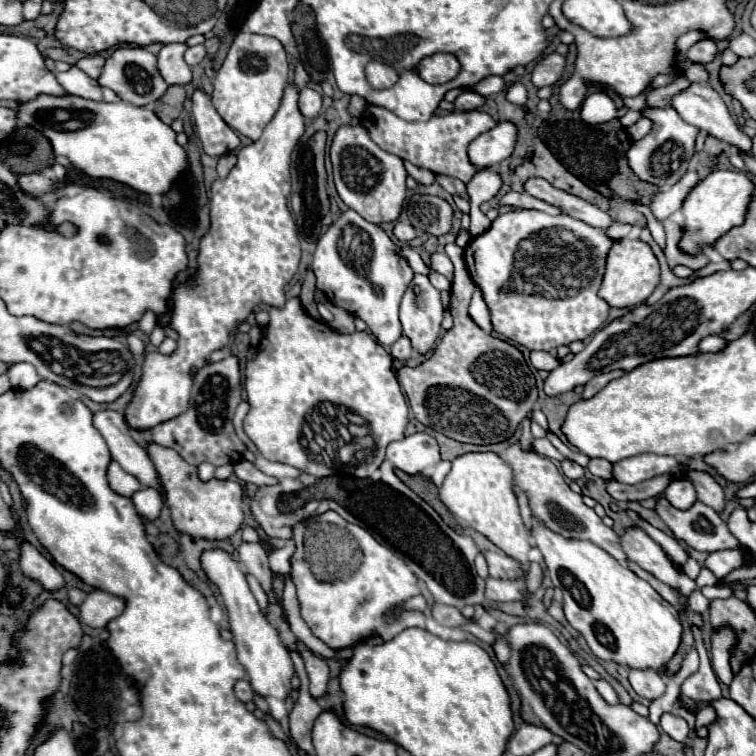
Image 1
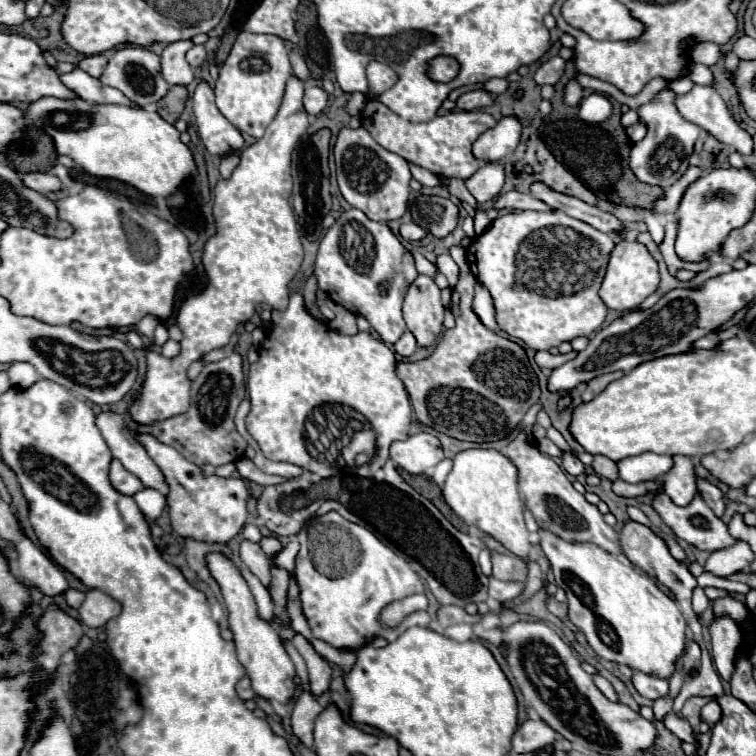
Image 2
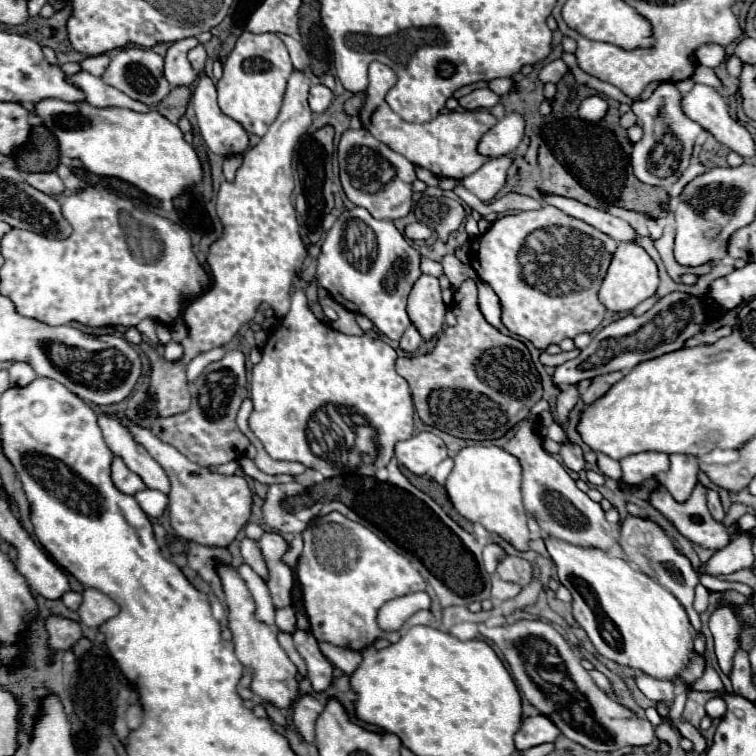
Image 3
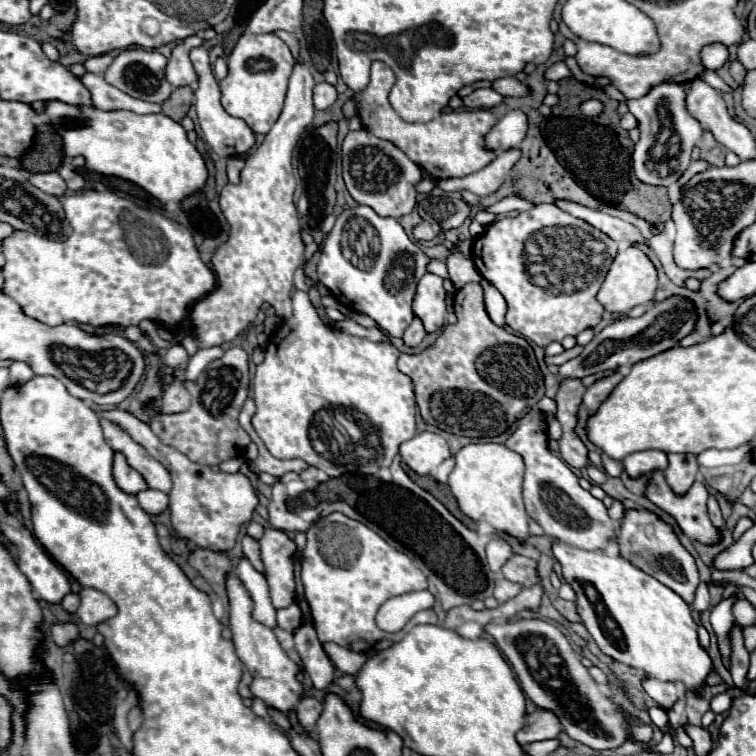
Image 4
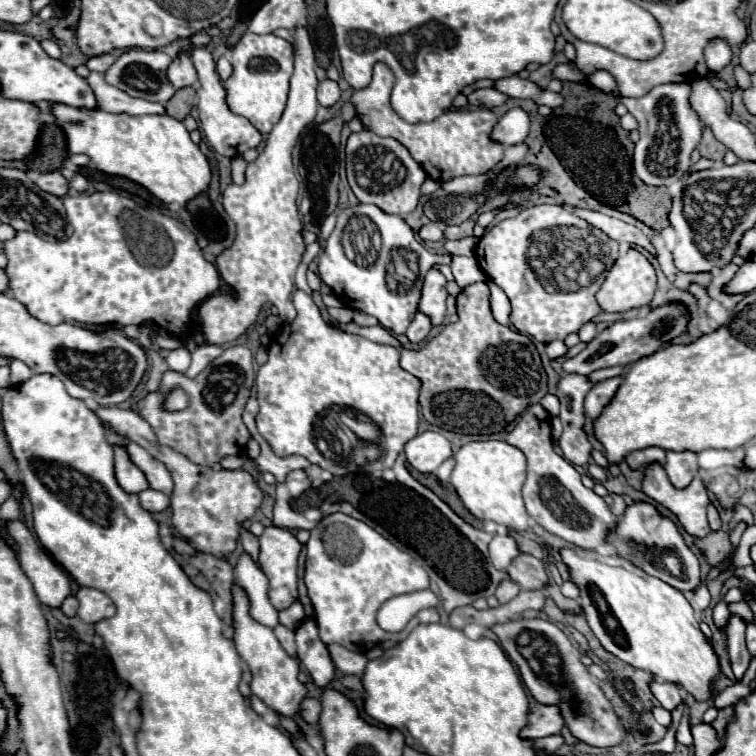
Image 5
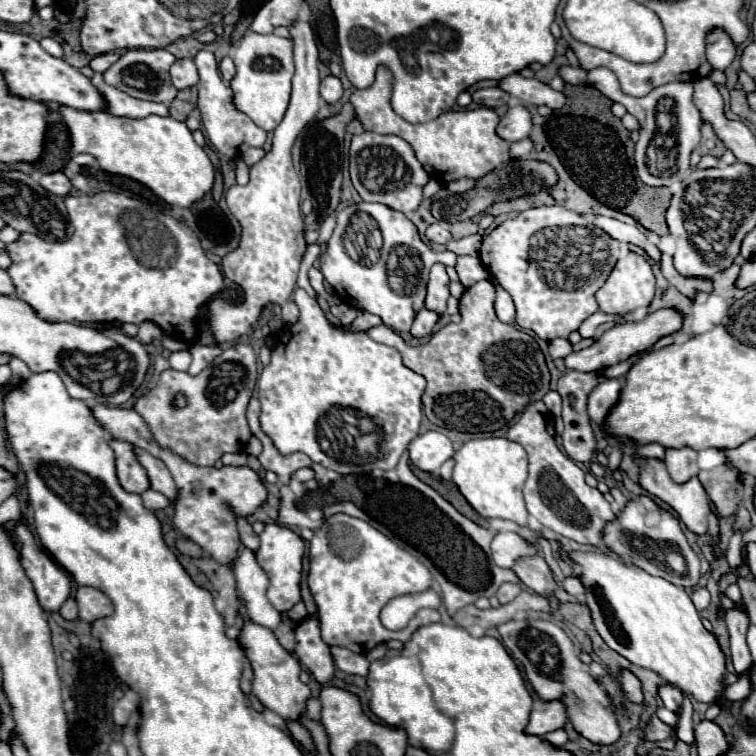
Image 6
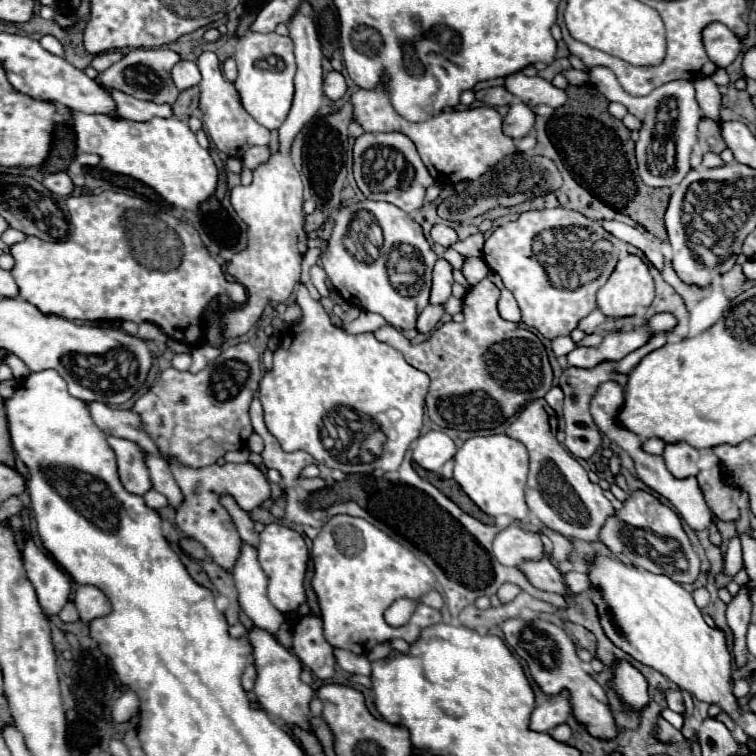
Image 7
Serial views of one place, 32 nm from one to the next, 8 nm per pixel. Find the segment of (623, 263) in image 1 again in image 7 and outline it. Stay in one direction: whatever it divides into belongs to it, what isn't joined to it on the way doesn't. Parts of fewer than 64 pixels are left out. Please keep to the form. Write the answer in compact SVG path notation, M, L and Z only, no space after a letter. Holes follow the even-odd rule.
M634 254L622 256L596 298L598 308L612 318L632 316L638 308L648 308L654 300L654 280L648 262Z

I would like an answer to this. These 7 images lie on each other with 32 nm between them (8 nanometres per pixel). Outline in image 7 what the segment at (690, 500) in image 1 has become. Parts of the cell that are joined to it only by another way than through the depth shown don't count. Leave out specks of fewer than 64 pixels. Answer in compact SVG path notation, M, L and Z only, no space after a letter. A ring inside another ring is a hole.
M668 444L664 462L674 478L688 478L698 474L698 450L688 444Z

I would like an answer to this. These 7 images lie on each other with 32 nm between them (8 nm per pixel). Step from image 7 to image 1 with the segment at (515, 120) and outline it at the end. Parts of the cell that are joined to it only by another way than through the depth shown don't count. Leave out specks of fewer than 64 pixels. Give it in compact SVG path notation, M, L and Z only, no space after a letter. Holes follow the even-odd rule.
M502 122L496 128L480 134L468 146L468 160L478 170L492 168L494 164L508 158L516 144L516 126L512 122Z

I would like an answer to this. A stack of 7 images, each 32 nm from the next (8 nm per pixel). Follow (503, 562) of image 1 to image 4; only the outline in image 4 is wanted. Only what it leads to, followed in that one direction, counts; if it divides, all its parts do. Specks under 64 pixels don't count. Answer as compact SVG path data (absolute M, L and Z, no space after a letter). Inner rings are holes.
M510 556L508 562L500 568L502 578L516 582L520 586L532 586L540 580L538 572L536 572L536 562L524 556Z

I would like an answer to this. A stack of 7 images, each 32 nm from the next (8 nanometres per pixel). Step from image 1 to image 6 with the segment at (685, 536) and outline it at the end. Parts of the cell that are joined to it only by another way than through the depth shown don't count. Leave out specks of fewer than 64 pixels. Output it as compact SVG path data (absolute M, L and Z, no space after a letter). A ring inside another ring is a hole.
M640 458L638 460L638 468L640 468L640 484L642 488L652 496L658 498L662 502L666 502L678 516L678 520L694 534L706 534L708 532L708 512L710 512L710 502L708 502L708 494L704 490L704 486L700 484L700 480L694 476L690 482L686 484L676 484L672 482L672 478L666 472L664 462L660 460L646 460Z

